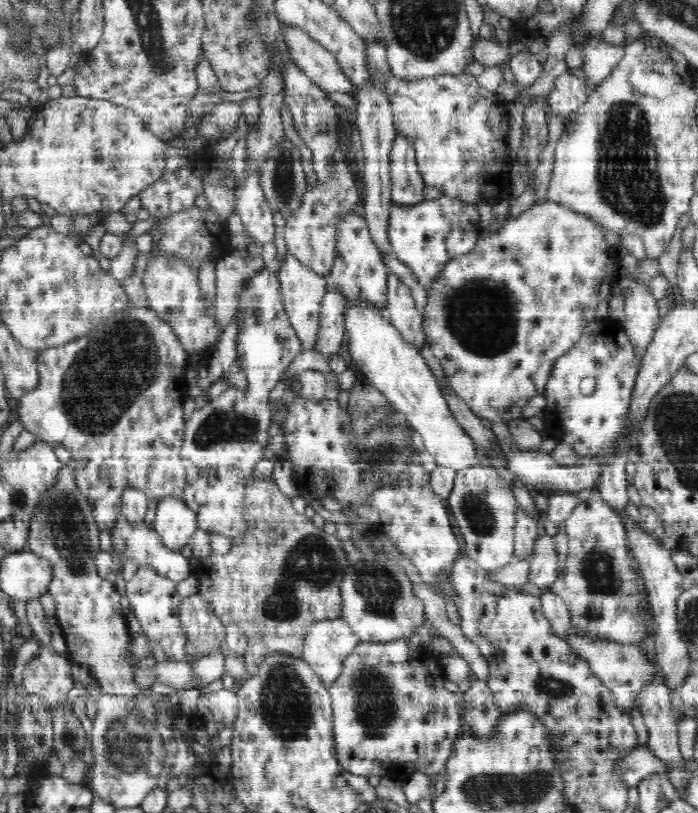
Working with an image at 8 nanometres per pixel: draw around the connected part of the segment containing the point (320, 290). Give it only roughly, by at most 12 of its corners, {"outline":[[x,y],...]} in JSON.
{"outline":[[287,252],[279,280],[303,349],[314,349],[325,277]]}

